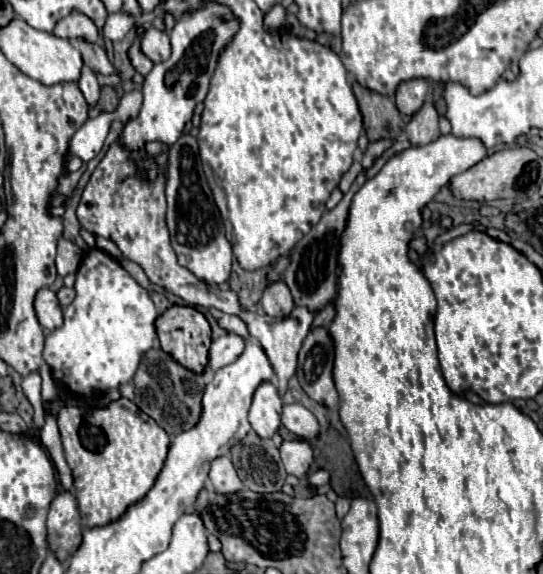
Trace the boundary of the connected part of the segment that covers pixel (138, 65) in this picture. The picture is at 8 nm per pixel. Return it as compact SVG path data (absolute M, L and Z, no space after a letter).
M138 26L136 30L136 37L132 47L128 49L128 59L132 63L132 67L140 73L140 75L148 75L150 69L154 67L154 63L140 51L140 42L145 33L145 30L142 26Z

